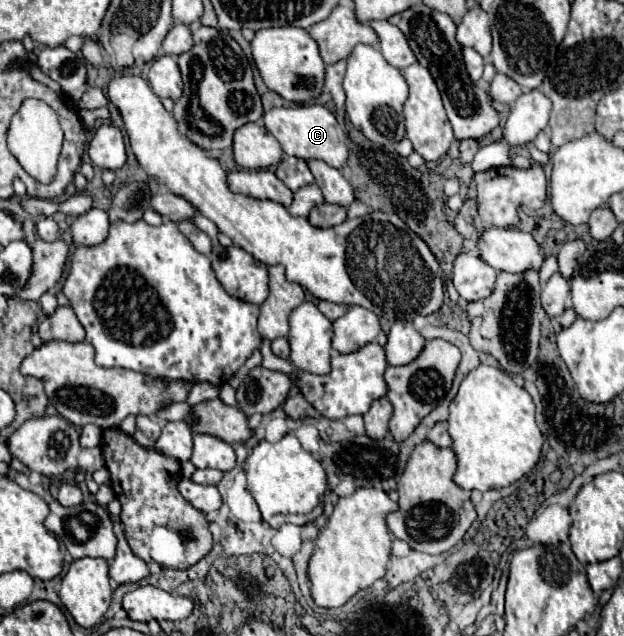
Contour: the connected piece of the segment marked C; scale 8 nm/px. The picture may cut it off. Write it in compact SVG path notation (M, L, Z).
M296 104L296 106L280 106L264 112L264 126L266 130L280 142L282 150L288 156L296 156L302 160L318 158L326 164L332 164L334 168L342 168L348 160L348 146L346 146L346 134L338 126L334 114L324 108L322 104Z

